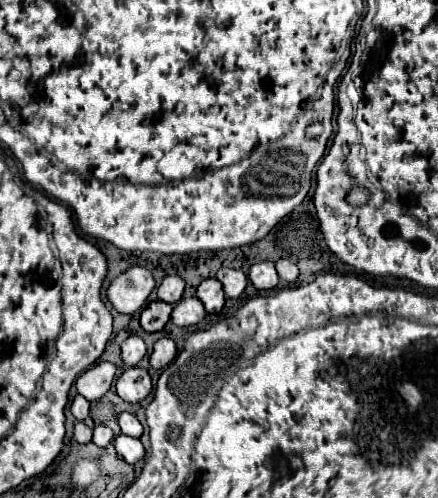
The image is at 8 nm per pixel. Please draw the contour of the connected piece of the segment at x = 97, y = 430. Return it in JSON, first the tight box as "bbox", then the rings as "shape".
{"bbox":[91,424,113,446],"shape":[[[99,424],[99,426],[93,428],[93,438],[91,438],[93,444],[97,444],[97,446],[107,446],[111,440],[113,440],[111,428],[107,428],[107,426],[103,426],[103,424]]]}

